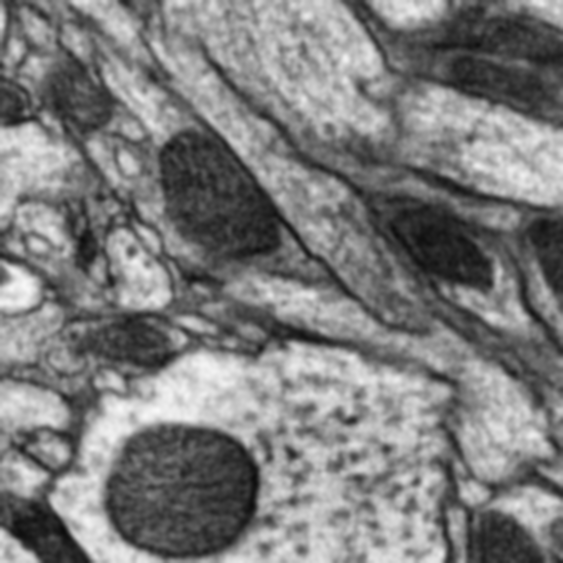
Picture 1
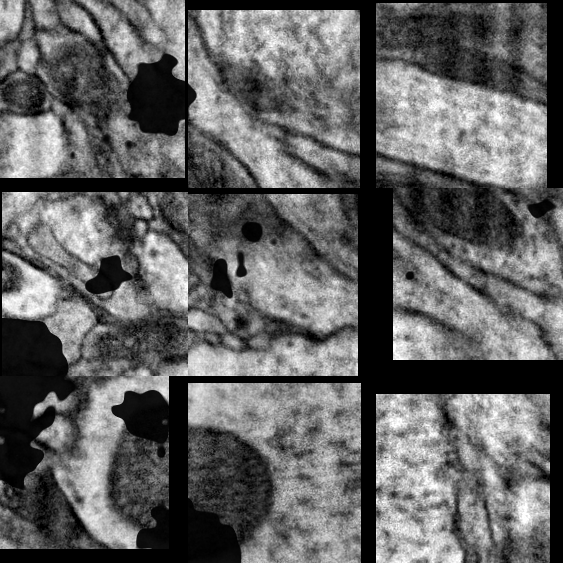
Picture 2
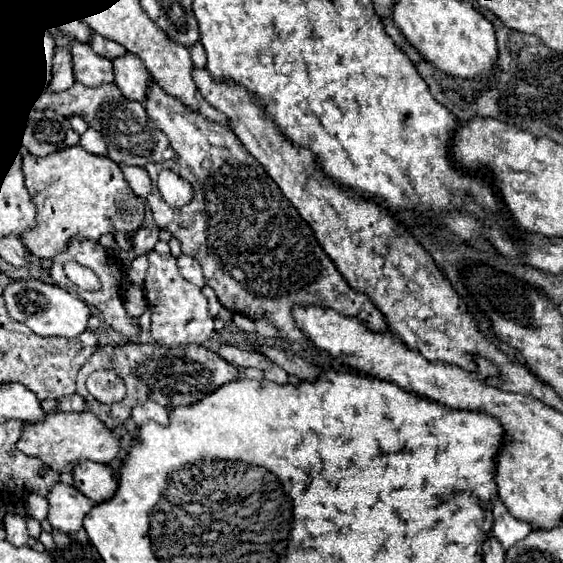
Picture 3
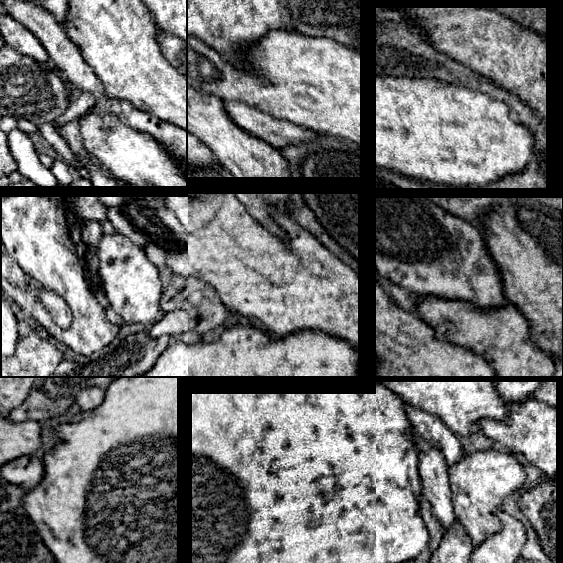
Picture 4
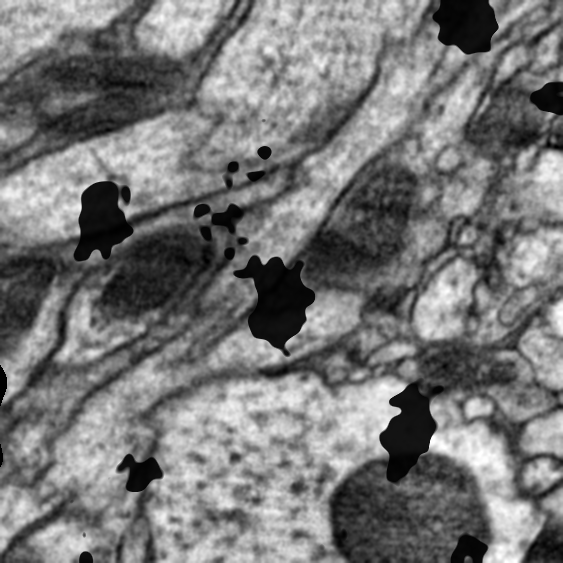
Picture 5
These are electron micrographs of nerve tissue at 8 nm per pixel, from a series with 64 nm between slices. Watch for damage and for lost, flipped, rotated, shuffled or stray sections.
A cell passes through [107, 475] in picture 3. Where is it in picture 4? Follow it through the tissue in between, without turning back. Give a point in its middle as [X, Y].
[26, 471]

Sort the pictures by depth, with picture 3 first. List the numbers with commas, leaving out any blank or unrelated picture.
3, 1, 5, 2, 4

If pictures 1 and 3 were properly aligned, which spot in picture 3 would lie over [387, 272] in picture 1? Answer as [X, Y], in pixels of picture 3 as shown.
[427, 305]

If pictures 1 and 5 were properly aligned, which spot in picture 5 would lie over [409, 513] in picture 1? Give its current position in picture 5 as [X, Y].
[179, 549]

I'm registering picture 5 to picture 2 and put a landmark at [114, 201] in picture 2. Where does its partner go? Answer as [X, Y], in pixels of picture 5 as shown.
[493, 227]

